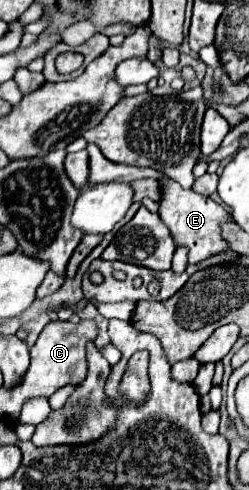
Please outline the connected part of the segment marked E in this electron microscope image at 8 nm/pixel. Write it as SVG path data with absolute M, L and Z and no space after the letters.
M161 177L161 199L159 199L159 217L169 227L173 241L177 247L189 249L189 265L197 265L213 255L219 255L229 249L229 243L225 243L221 235L221 225L225 221L233 221L229 211L213 201L211 197L199 195L193 189L183 189L177 181L169 177Z

